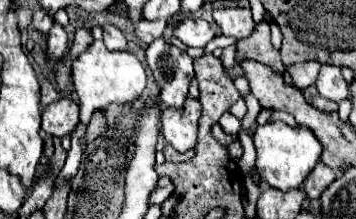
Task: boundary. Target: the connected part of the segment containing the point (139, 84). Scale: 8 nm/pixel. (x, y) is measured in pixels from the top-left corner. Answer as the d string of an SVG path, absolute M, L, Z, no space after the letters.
M94 40L72 64L72 78L74 78L74 90L80 98L80 121L76 127L76 130L72 132L72 148L68 152L68 160L60 172L60 176L56 178L62 180L62 178L68 178L70 174L76 174L78 170L78 164L80 164L80 158L82 158L82 148L78 146L80 144L80 136L84 134L84 128L88 125L88 120L92 117L94 110L100 110L100 108L106 108L110 104L132 104L134 98L140 96L140 92L144 90L146 86L146 72L144 72L144 66L138 62L138 58L130 52L112 52L104 46L102 40Z

